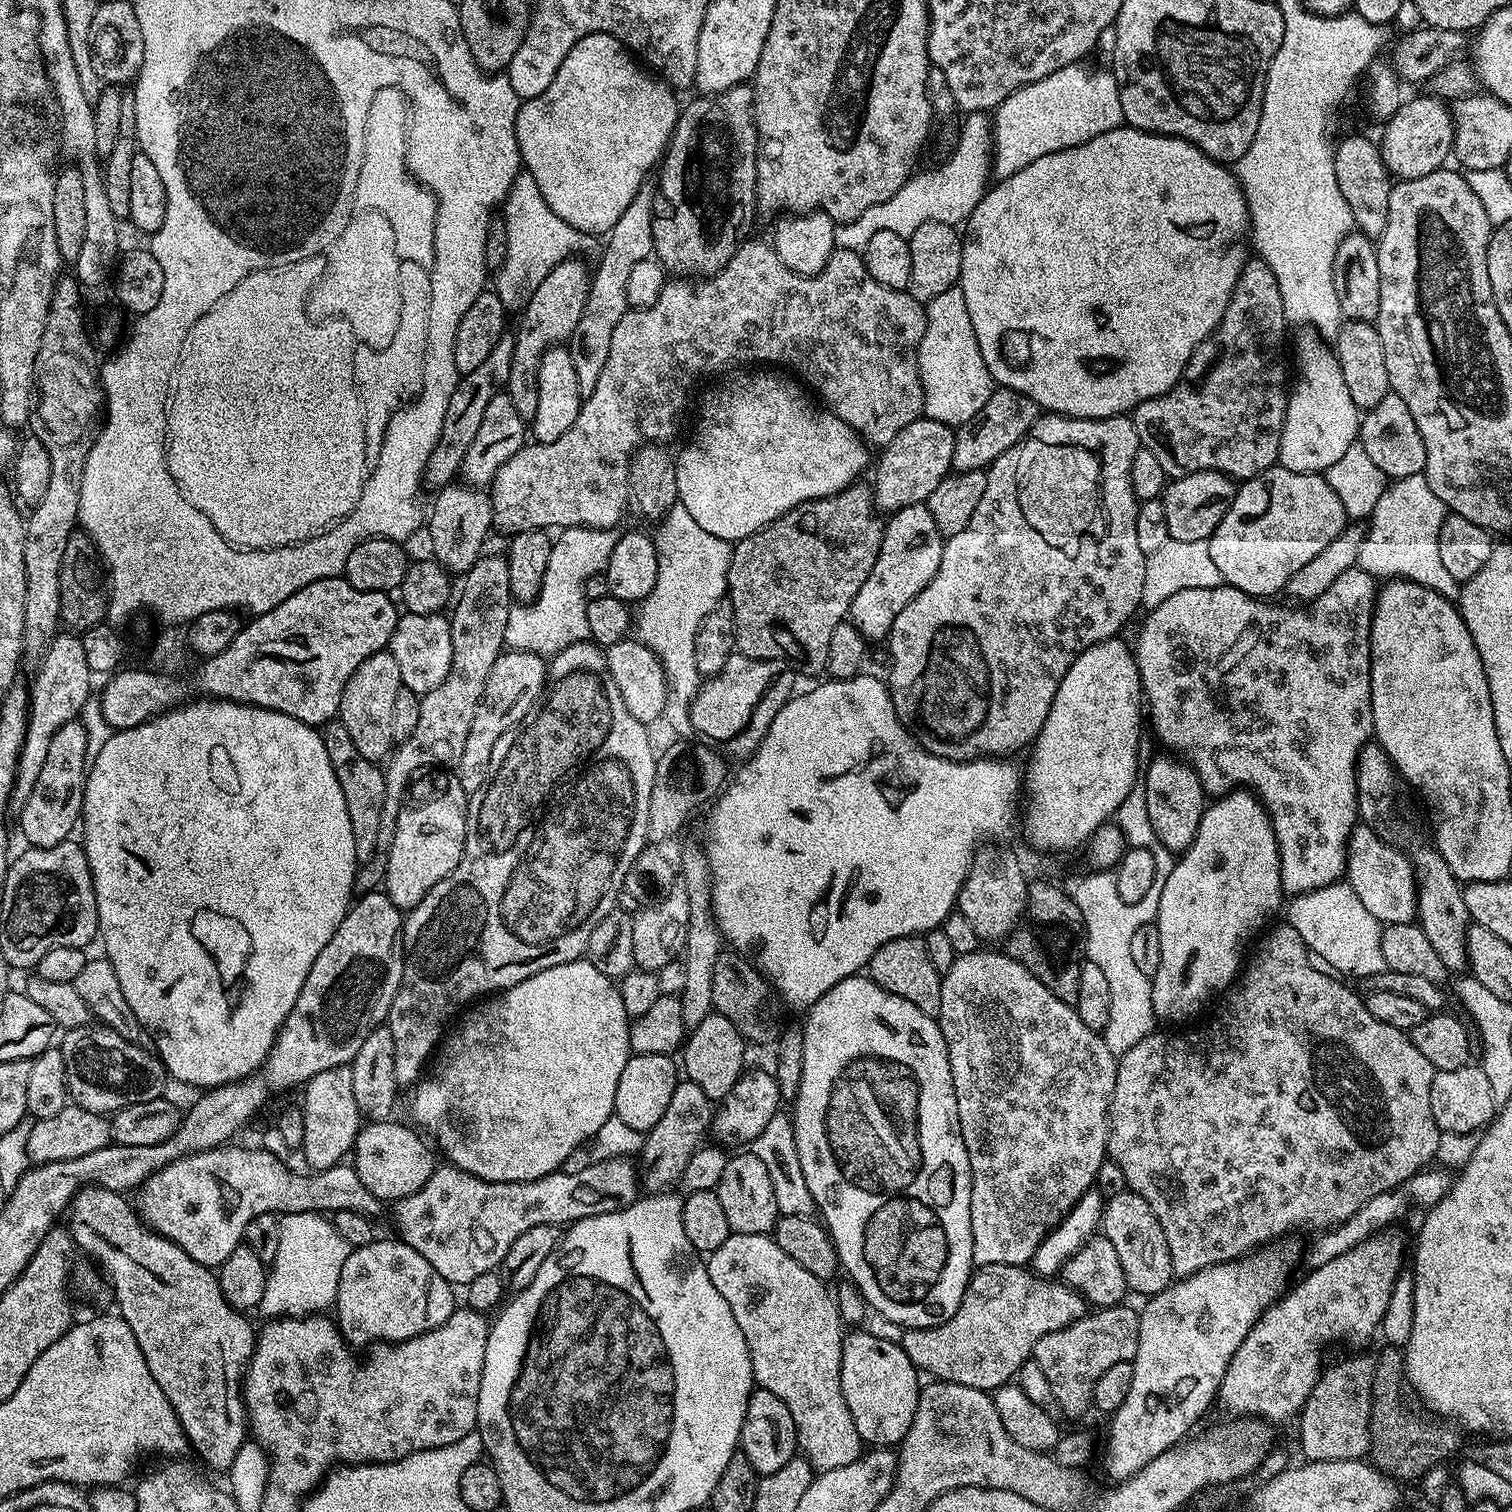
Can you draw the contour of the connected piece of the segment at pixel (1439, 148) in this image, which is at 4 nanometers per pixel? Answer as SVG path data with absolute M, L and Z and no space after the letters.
M1431 94L1405 99L1395 114L1385 121L1380 137L1384 165L1400 180L1413 180L1439 171L1451 157L1455 124L1445 101Z

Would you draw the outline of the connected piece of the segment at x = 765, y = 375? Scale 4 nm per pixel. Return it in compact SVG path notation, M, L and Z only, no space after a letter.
M740 370L737 376L729 378L725 384L720 384L704 400L704 405L700 408L700 421L696 424L696 433L692 436L692 441L681 450L680 456L675 457L676 477L678 478L678 503L686 506L686 511L694 517L694 522L702 526L702 530L707 530L709 534L714 534L714 538L722 538L729 542L735 542L754 534L759 528L766 528L770 524L775 524L777 518L794 510L800 504L805 504L818 498L836 496L843 488L849 488L851 484L857 483L864 472L864 467L868 464L869 445L861 439L859 433L850 427L842 418L835 413L825 410L823 407L816 408L816 404L807 396L805 389L801 387L795 379L787 380L784 376L779 376L776 370Z

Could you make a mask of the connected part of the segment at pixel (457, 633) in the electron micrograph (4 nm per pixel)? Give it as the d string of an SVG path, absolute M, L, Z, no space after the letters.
M481 555L480 559L476 561L476 565L463 577L464 585L461 588L459 585L458 595L455 597L454 607L450 612L450 642L454 642L454 650L452 651L452 665L448 668L446 678L437 688L420 697L418 726L414 726L414 734L399 741L398 747L387 757L384 768L386 806L382 806L382 826L378 826L378 842L381 849L387 850L392 845L398 810L402 807L404 794L408 790L412 777L429 766L452 766L462 758L462 750L466 746L466 734L470 734L470 722L474 722L474 710L478 710L478 702L482 698L486 678L490 678L490 670L494 666L494 662L499 658L500 653L505 651L506 622L510 618L510 610L514 606L510 590L510 570L508 561L503 555L488 555Z

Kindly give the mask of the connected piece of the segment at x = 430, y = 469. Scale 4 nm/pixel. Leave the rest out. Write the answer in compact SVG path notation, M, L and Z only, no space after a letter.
M506 334L498 342L498 346L494 346L494 350L490 350L490 358L485 358L482 366L463 373L457 379L454 394L450 394L450 406L446 406L446 418L442 422L442 434L426 462L422 481L425 489L446 488L460 476L462 458L466 458L466 450L470 450L470 446L478 434L478 426L482 423L482 413L486 411L490 398L501 395L508 387L510 358L514 358L515 341L515 335Z

